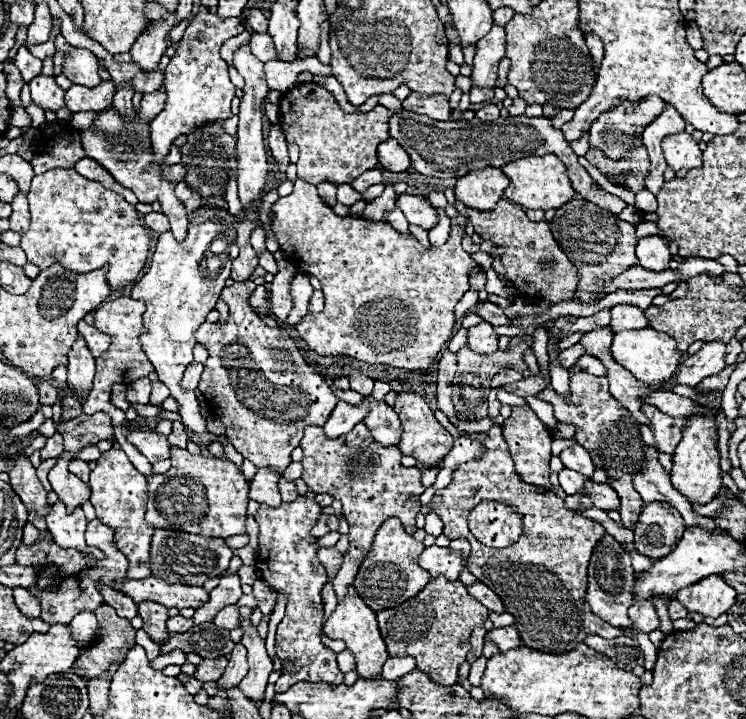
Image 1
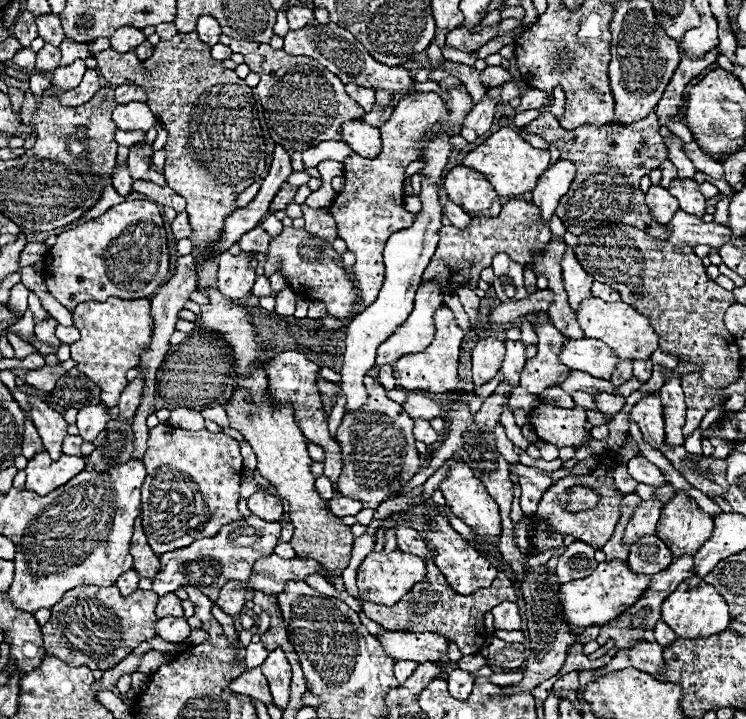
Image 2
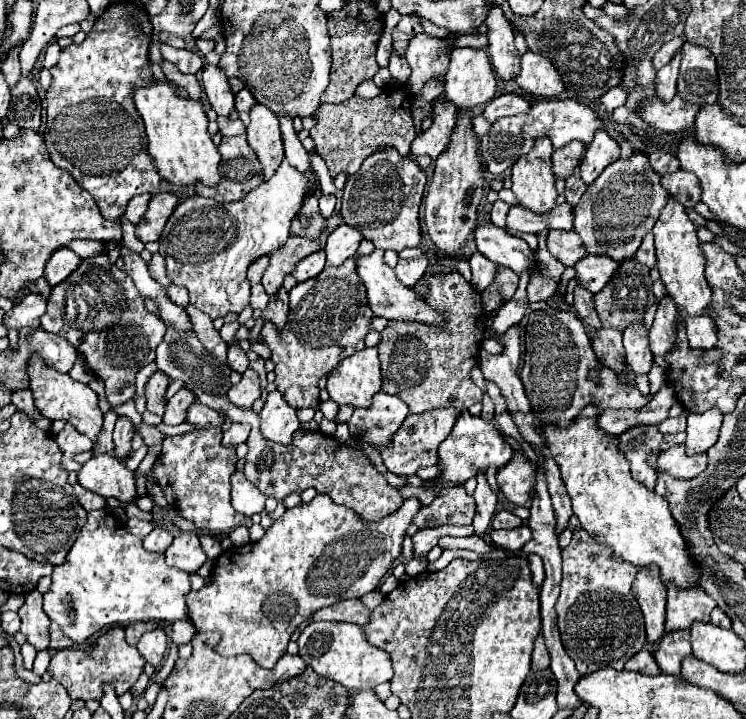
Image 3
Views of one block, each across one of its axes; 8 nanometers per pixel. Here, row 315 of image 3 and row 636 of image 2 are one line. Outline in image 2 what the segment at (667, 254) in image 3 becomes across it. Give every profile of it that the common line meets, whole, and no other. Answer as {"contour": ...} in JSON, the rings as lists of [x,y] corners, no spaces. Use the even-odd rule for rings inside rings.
{"contour":[[[688,578],[684,580],[662,604],[662,620],[680,636],[688,640],[708,638],[728,628],[730,616],[728,616],[728,604],[722,600],[722,596],[704,580]]]}

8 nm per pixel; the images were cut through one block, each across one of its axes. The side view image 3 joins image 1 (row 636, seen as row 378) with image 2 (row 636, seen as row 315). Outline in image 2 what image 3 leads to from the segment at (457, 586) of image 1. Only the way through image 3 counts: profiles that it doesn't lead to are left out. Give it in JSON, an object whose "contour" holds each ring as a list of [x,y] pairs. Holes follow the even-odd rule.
{"contour":[[[426,560],[426,566],[428,566],[426,578],[418,582],[398,604],[384,606],[384,604],[374,604],[374,602],[364,602],[362,606],[364,614],[370,620],[378,622],[382,628],[402,630],[402,632],[434,632],[434,634],[444,636],[446,640],[456,642],[464,656],[476,654],[484,646],[484,640],[486,640],[484,614],[490,612],[498,602],[506,602],[506,600],[516,602],[516,588],[512,580],[506,576],[506,572],[498,572],[490,588],[480,588],[474,594],[462,596],[446,584],[442,572],[434,566],[432,560]]]}

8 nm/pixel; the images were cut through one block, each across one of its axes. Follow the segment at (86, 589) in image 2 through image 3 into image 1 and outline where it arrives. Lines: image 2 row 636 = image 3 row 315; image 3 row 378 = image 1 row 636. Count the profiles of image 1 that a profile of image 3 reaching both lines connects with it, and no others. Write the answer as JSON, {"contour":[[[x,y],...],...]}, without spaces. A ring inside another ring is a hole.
{"contour":[[[102,604],[94,614],[100,622],[102,638],[76,660],[76,666],[84,670],[86,680],[106,672],[112,662],[122,662],[126,658],[126,652],[136,646],[136,630],[130,626],[130,620],[120,618],[108,604]]]}

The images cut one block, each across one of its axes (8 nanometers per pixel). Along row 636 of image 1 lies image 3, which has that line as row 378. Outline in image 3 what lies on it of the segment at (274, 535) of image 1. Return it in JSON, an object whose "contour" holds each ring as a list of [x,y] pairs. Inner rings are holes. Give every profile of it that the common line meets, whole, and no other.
{"contour":[[[356,258],[340,266],[326,266],[316,278],[296,284],[290,290],[290,316],[286,328],[278,332],[264,324],[262,336],[272,350],[276,388],[286,396],[292,408],[318,408],[318,380],[332,372],[344,358],[364,348],[374,312],[368,306],[366,288],[356,272]]]}

